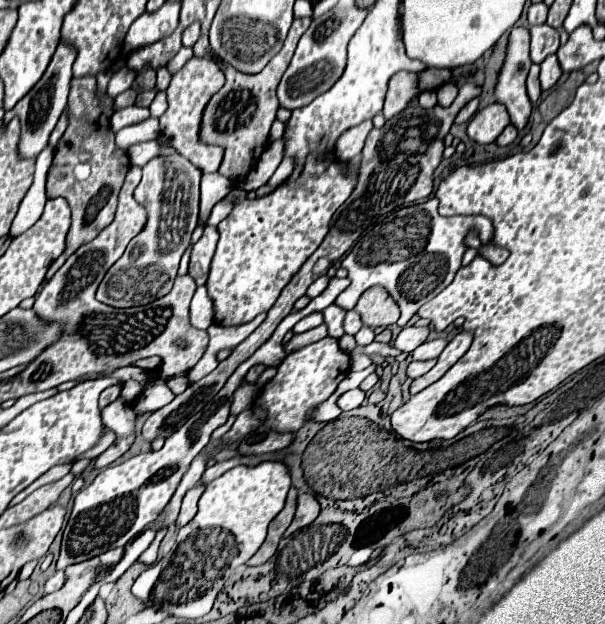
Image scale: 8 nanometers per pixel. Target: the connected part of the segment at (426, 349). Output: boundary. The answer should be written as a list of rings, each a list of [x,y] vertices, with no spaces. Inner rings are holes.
[[[444,338],[428,340],[428,342],[424,342],[422,346],[418,346],[410,356],[412,356],[412,360],[430,360],[430,358],[438,358],[446,344],[448,344],[448,342],[446,342]]]

